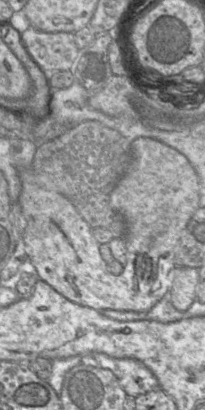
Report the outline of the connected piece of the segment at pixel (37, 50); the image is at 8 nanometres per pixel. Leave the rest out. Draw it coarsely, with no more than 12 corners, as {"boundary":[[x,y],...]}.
{"boundary":[[31,26],[21,38],[47,72],[72,70],[80,52],[72,32]]}

